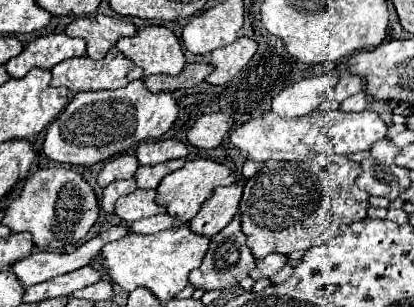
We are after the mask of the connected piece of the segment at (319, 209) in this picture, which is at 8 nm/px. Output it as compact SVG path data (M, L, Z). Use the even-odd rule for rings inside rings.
M316 155L302 163L266 161L260 171L246 181L240 201L242 231L248 237L252 255L264 259L270 253L286 255L306 251L334 237L340 225L362 221L370 203L368 193L360 191L354 183L358 175L360 165L340 155Z

